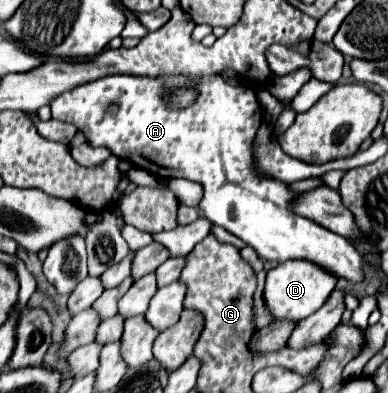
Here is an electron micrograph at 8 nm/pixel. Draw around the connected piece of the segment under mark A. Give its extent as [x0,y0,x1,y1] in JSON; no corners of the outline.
[49,74,363,282]

